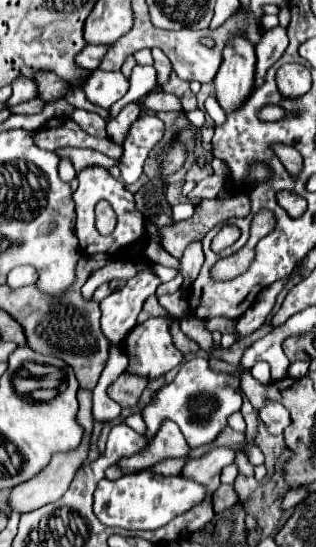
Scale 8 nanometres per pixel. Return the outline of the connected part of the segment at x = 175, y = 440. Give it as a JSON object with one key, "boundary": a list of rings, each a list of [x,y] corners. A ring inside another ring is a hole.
{"boundary":[[[164,419],[156,437],[152,439],[150,443],[152,449],[146,449],[134,457],[128,457],[128,459],[122,459],[118,461],[118,465],[122,467],[122,471],[128,475],[128,473],[134,473],[134,471],[140,471],[140,469],[146,469],[162,459],[168,459],[168,457],[186,457],[190,447],[186,445],[178,425],[170,419]]]}

